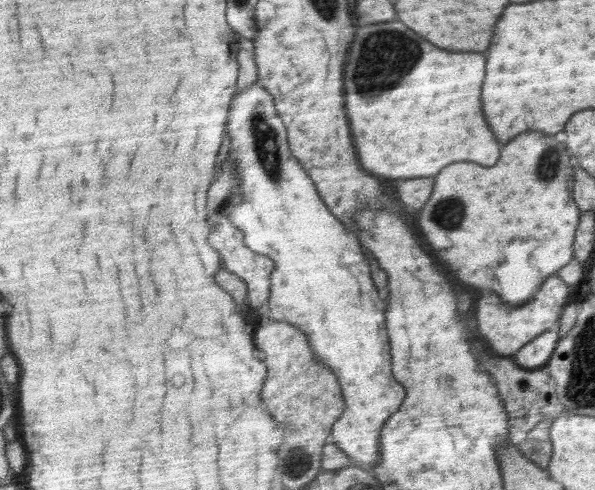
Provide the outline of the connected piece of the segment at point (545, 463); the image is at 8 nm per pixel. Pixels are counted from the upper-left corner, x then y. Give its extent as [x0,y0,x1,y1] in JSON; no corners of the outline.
[519,418,553,468]

